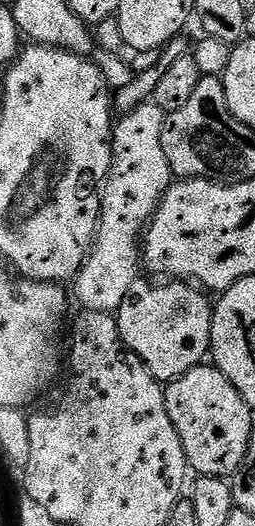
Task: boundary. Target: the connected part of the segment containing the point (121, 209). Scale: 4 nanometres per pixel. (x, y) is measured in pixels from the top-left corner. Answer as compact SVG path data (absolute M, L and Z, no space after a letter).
M147 101L132 111L123 112L115 120L112 128L112 167L108 170L108 178L104 180L100 193L100 223L96 226L96 238L92 241L88 258L80 266L74 280L75 302L77 299L85 311L119 311L126 293L130 293L130 289L138 282L139 275L136 274L142 271L142 236L152 221L157 205L174 182L172 166L170 161L166 161L166 153L162 149L165 118L166 112L157 103Z

